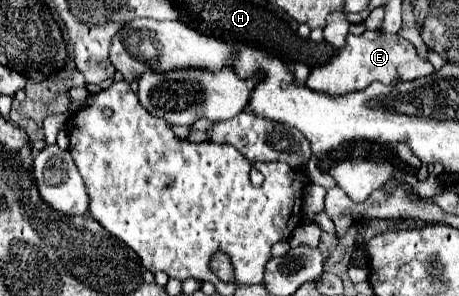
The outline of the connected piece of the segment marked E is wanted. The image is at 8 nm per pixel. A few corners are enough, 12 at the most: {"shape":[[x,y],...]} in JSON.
{"shape":[[382,31],[348,35],[306,85],[342,95],[432,75],[414,45]]}

